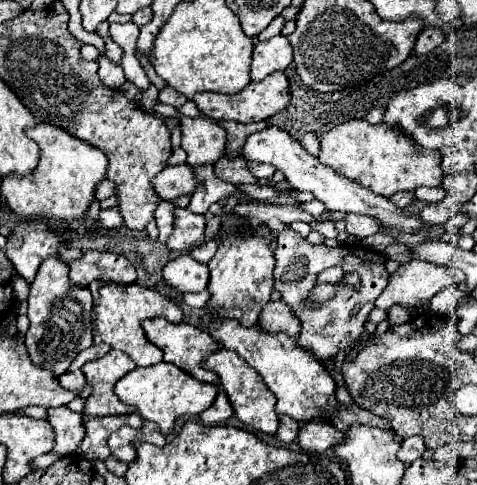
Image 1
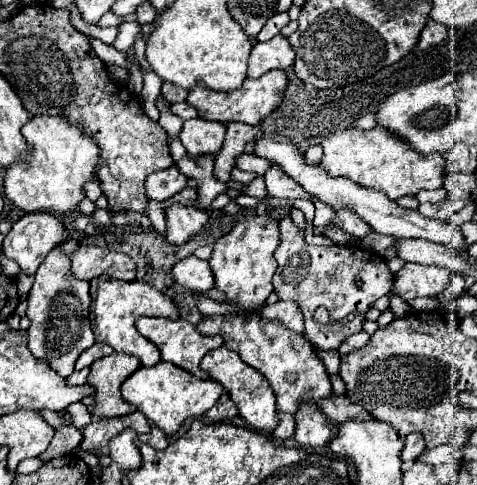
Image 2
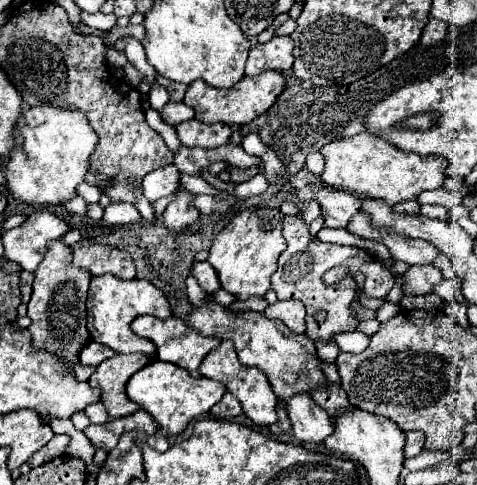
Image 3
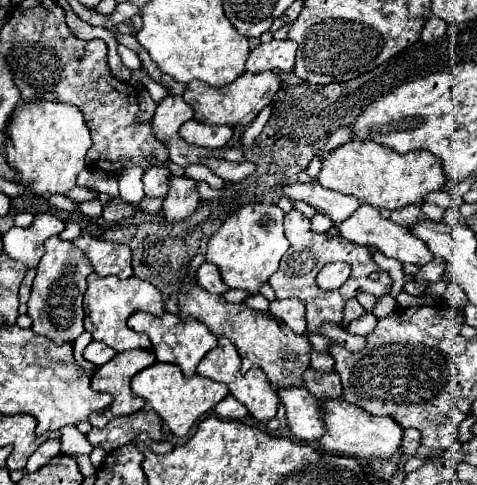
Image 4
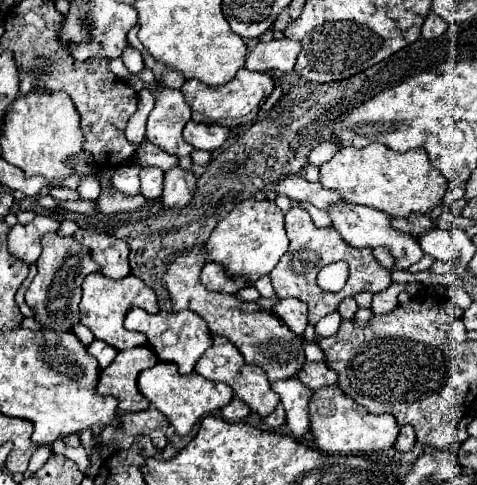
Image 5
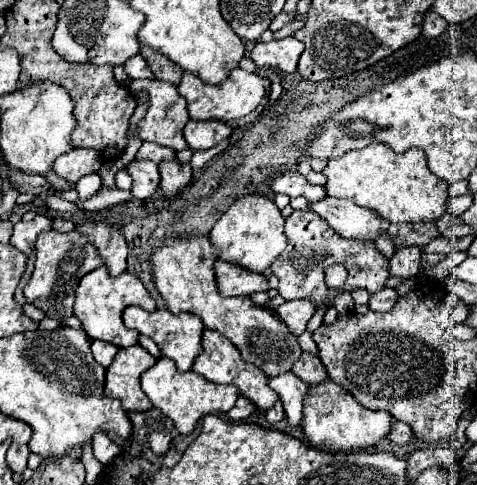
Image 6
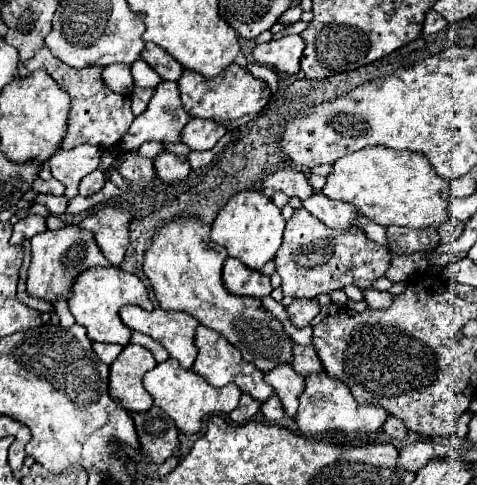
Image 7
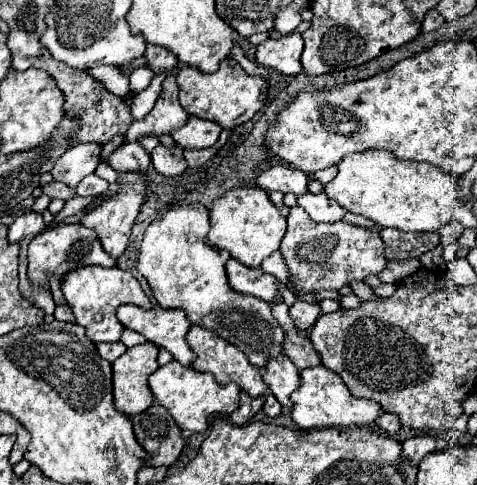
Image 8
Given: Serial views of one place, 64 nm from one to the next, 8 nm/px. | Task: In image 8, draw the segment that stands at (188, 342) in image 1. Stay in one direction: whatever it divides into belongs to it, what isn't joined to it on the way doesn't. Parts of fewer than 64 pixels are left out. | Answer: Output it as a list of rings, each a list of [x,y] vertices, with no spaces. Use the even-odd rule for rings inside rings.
[[[120,306],[116,310],[116,316],[124,328],[142,334],[156,346],[164,346],[182,366],[190,366],[196,358],[192,348],[186,344],[190,322],[184,310],[164,310],[160,306],[154,306],[150,310],[144,310],[140,306]]]

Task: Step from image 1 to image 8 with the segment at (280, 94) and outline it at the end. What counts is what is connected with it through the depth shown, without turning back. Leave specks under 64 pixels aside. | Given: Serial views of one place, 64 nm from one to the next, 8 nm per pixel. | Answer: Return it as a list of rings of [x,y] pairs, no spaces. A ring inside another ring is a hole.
[[[226,58],[220,68],[212,74],[206,74],[194,66],[186,66],[178,72],[178,86],[180,86],[180,104],[190,116],[216,120],[222,128],[236,128],[248,122],[266,102],[268,82],[260,76],[250,76],[242,70],[238,62]]]

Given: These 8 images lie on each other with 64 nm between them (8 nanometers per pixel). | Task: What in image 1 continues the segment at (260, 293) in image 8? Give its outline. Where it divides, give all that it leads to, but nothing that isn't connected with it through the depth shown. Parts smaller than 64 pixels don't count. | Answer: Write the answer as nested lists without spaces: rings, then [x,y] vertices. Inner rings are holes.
[[[182,254],[164,266],[164,278],[178,292],[202,292],[208,286],[208,266]]]

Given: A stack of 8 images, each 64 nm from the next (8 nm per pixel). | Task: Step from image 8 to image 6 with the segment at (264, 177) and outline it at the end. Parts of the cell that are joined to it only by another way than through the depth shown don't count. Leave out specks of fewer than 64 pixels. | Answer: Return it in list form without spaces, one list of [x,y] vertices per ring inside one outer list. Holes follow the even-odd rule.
[[[288,170],[280,176],[276,176],[272,180],[270,188],[272,188],[272,192],[280,192],[280,194],[286,194],[290,198],[304,196],[308,202],[326,198],[326,192],[322,186],[312,186],[300,172],[294,172],[294,170]]]

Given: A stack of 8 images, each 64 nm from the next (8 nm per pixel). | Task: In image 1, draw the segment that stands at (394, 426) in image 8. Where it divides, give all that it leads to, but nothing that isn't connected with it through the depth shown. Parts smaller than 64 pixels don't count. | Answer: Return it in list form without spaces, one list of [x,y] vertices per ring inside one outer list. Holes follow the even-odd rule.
[[[412,436],[412,438],[406,438],[402,442],[402,448],[398,452],[398,458],[404,462],[404,464],[410,464],[418,458],[422,458],[426,446],[424,446],[424,440],[420,436]]]

